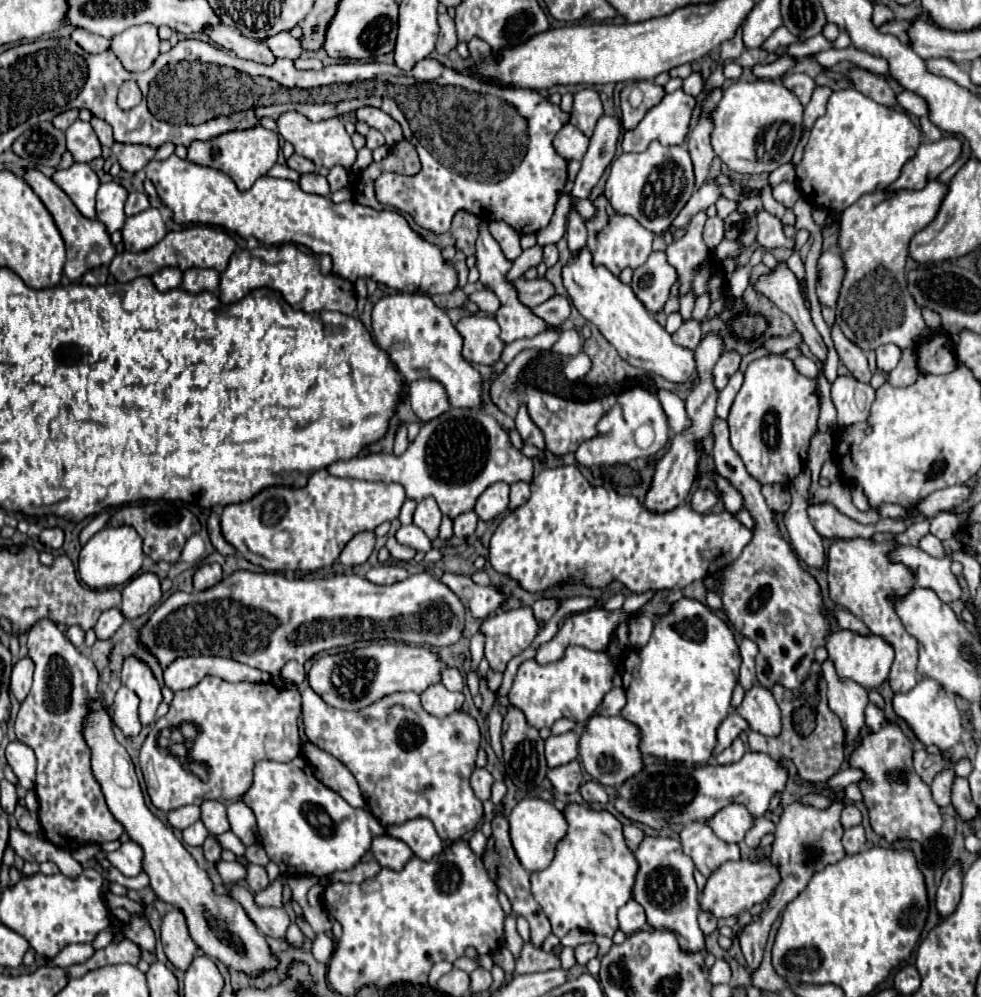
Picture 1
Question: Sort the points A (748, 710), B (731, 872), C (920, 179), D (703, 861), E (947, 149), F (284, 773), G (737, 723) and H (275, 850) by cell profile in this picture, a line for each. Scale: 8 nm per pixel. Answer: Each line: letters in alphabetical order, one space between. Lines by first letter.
A
B
C E
D
F H
G

